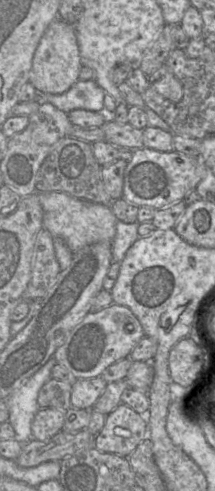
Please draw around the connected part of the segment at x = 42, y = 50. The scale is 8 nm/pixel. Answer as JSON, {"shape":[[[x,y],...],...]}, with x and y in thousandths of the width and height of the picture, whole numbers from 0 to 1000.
{"shape":[[[265,37],[209,61],[149,120],[135,169],[181,191],[288,191],[363,163],[381,138],[344,53]]]}

